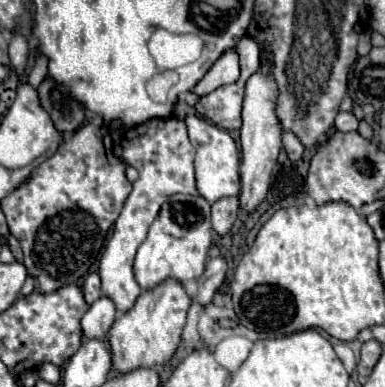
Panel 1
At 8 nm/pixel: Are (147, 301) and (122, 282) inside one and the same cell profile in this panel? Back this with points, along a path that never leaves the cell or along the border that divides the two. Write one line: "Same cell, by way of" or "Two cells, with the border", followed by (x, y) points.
Two cells, with the border (118, 314), (123, 314), (128, 312), (128, 310), (131, 310), (134, 307), (135, 301), (138, 300), (138, 296), (140, 296), (140, 294), (143, 291)

